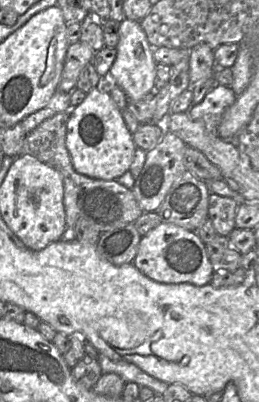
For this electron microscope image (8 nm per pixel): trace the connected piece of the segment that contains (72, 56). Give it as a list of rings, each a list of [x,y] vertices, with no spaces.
[[[81,41],[69,45],[57,91],[66,94],[74,91],[81,72],[93,61],[94,55],[94,51]]]

